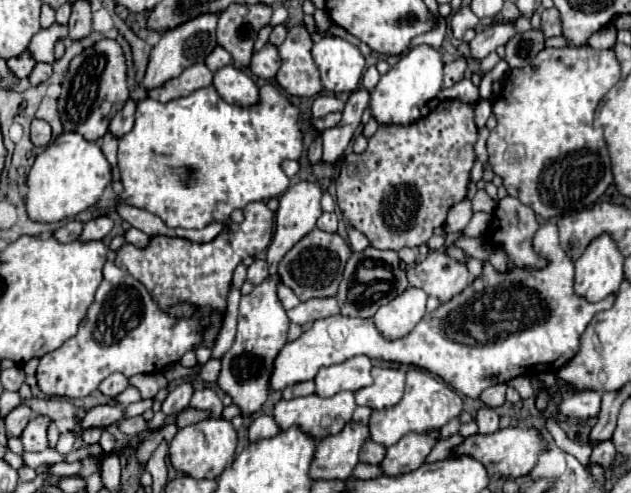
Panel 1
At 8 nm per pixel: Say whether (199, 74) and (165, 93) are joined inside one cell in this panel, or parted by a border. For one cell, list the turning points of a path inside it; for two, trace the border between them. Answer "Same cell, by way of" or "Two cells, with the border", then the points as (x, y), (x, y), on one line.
Same cell, by way of (186, 86)

